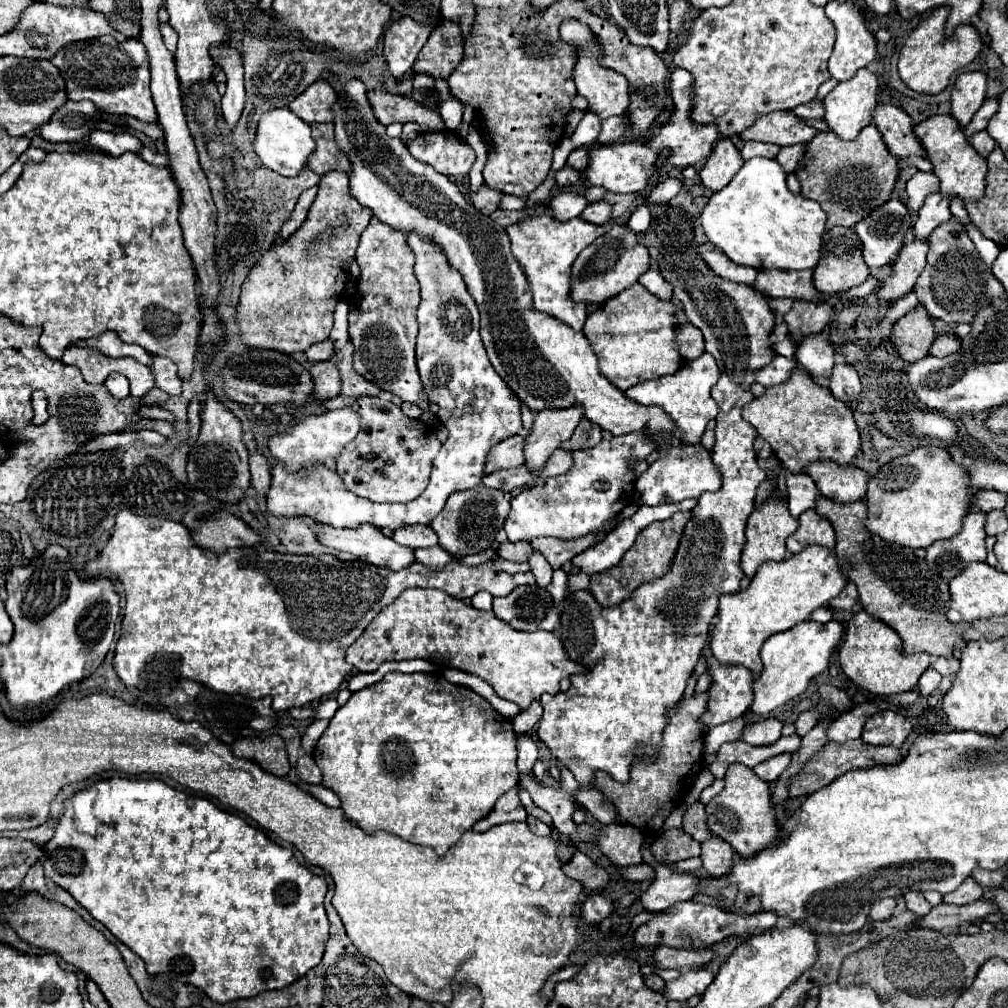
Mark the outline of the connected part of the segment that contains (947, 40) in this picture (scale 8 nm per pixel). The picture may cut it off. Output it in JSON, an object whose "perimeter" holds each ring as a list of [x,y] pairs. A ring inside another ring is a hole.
{"perimeter":[[[938,7],[932,11],[928,19],[924,19],[908,37],[908,41],[902,47],[898,71],[902,81],[916,93],[940,93],[946,89],[950,75],[968,63],[980,53],[982,49],[982,37],[974,25],[958,25],[956,31],[948,37],[944,31],[944,23],[948,17],[948,7]]]}

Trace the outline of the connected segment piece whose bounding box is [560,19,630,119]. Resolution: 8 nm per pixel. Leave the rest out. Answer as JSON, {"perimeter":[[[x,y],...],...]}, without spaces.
{"perimeter":[[[568,19],[560,25],[560,37],[568,43],[574,43],[578,49],[578,63],[574,67],[574,81],[578,87],[578,95],[582,95],[588,101],[588,111],[596,113],[600,119],[608,119],[614,115],[624,115],[628,111],[630,105],[630,97],[628,97],[628,81],[624,75],[616,73],[616,71],[608,71],[604,69],[598,61],[602,57],[602,47],[596,41],[594,33],[582,25],[576,19]]]}

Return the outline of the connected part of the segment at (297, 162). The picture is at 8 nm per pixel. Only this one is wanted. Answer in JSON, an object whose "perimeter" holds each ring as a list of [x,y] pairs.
{"perimeter":[[[274,109],[274,111],[266,111],[262,115],[262,119],[258,123],[254,149],[256,149],[256,155],[260,157],[260,161],[268,169],[272,169],[284,177],[296,177],[308,165],[308,157],[316,149],[316,143],[312,137],[312,129],[306,121],[302,121],[290,109]]]}

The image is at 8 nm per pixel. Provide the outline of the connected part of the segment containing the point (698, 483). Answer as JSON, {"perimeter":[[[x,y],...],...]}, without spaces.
{"perimeter":[[[700,445],[700,457],[686,457],[686,459],[664,459],[664,453],[650,465],[648,473],[642,473],[636,479],[636,491],[644,505],[658,505],[662,501],[678,503],[688,497],[700,497],[704,491],[718,491],[722,485],[722,475],[712,461],[712,453]]]}

